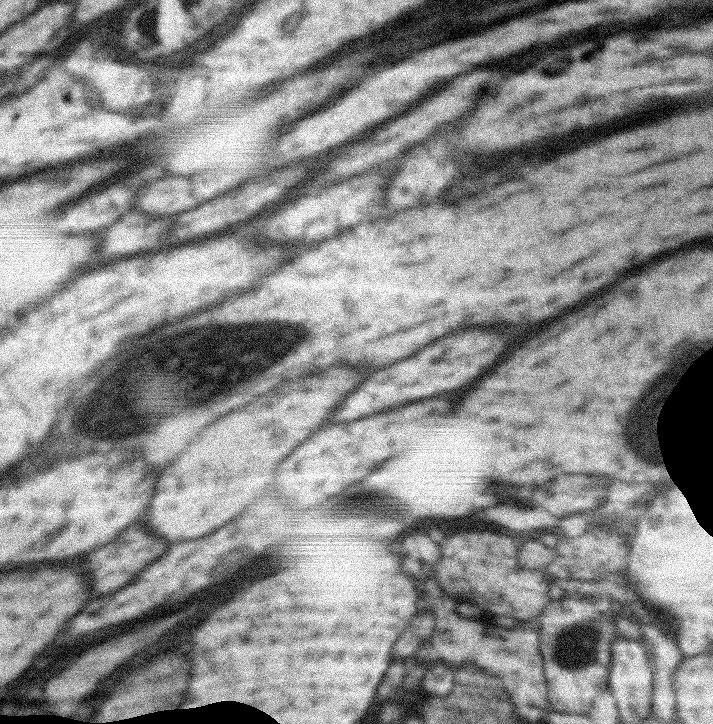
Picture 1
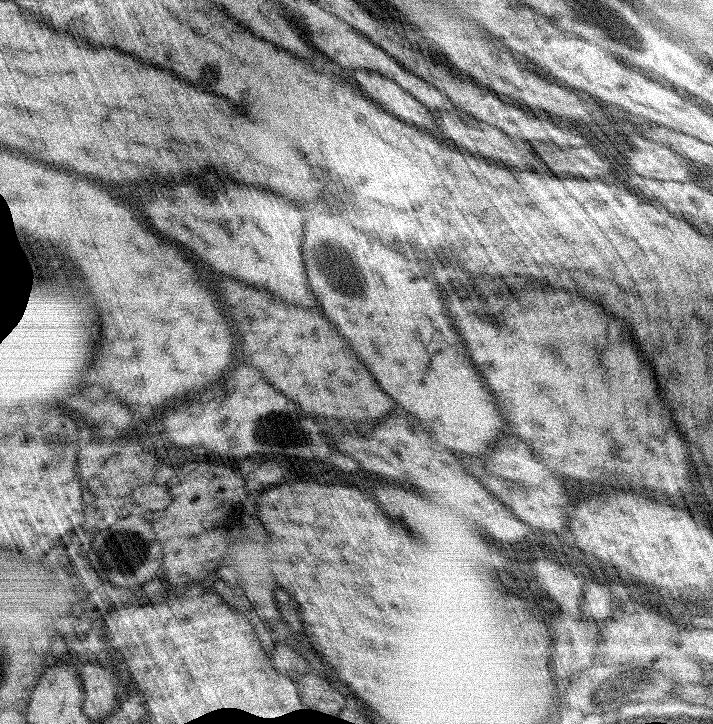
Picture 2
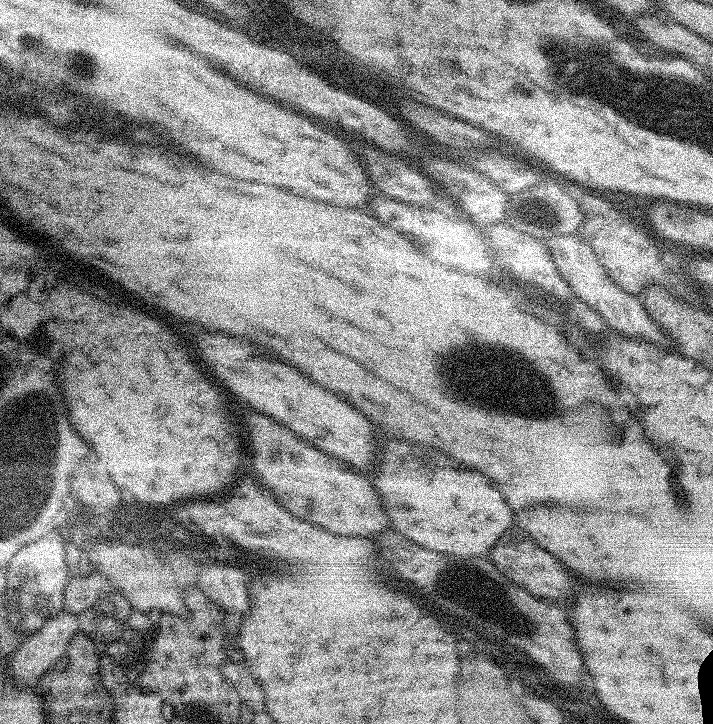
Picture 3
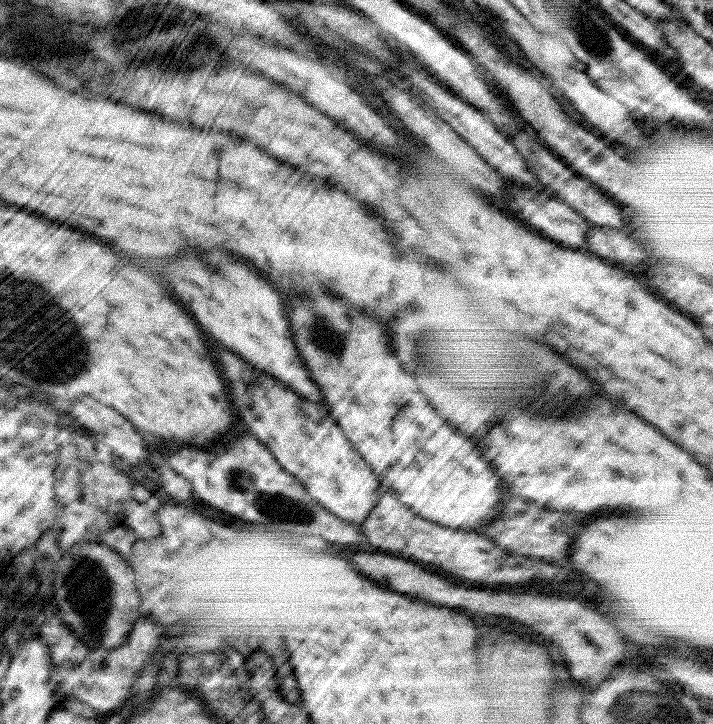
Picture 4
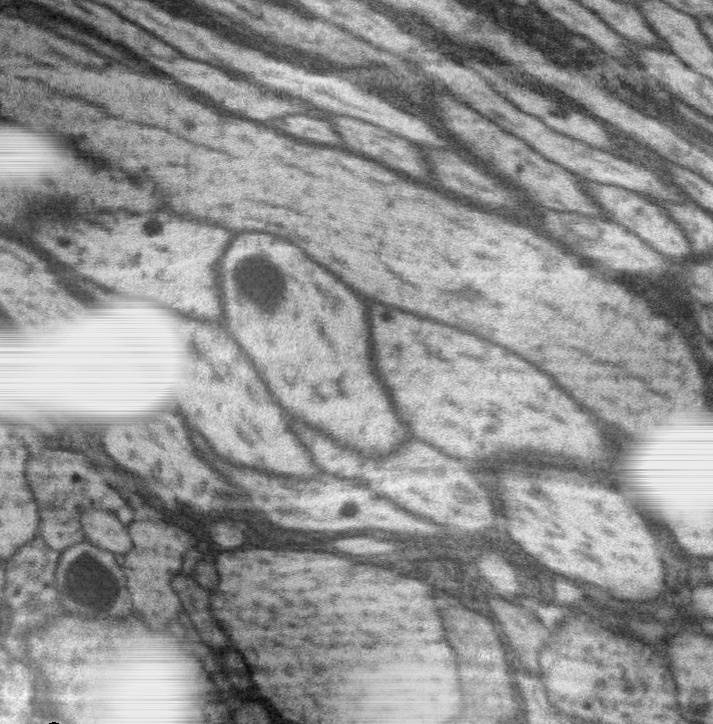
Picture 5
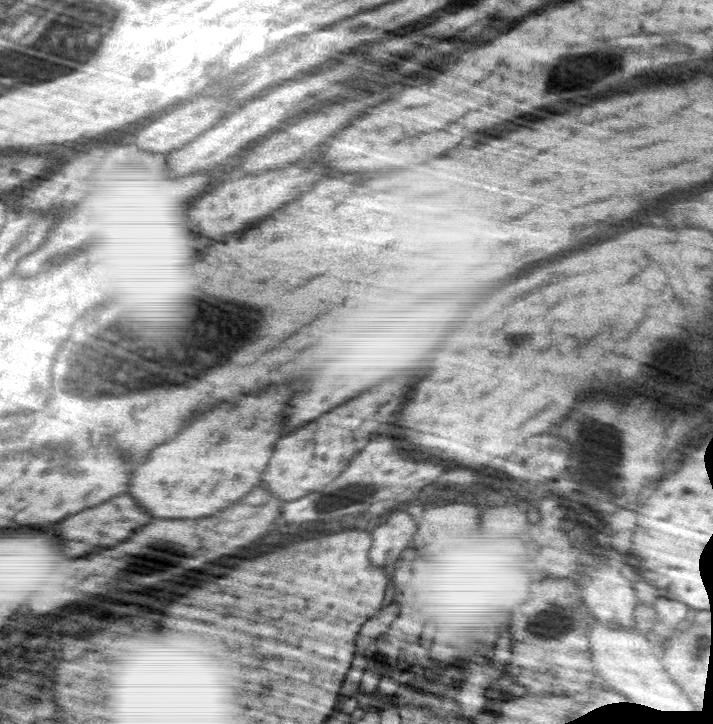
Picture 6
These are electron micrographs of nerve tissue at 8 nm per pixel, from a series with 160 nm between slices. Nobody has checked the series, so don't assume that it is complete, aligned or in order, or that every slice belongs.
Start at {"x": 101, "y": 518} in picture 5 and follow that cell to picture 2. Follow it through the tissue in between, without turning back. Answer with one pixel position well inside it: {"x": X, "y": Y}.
{"x": 154, "y": 497}

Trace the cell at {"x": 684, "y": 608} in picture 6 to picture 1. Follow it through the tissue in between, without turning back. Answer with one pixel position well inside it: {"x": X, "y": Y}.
{"x": 665, "y": 657}

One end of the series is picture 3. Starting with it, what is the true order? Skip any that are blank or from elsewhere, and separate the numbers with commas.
3, 6, 1, 4, 2, 5

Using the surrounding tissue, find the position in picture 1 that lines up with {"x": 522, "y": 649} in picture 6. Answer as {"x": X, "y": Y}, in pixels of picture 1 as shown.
{"x": 545, "y": 685}

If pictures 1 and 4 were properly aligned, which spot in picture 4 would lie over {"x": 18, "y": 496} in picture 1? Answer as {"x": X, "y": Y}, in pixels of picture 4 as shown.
{"x": 686, "y": 474}

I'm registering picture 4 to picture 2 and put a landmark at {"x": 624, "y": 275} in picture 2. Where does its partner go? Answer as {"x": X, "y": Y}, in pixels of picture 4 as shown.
{"x": 586, "y": 347}

